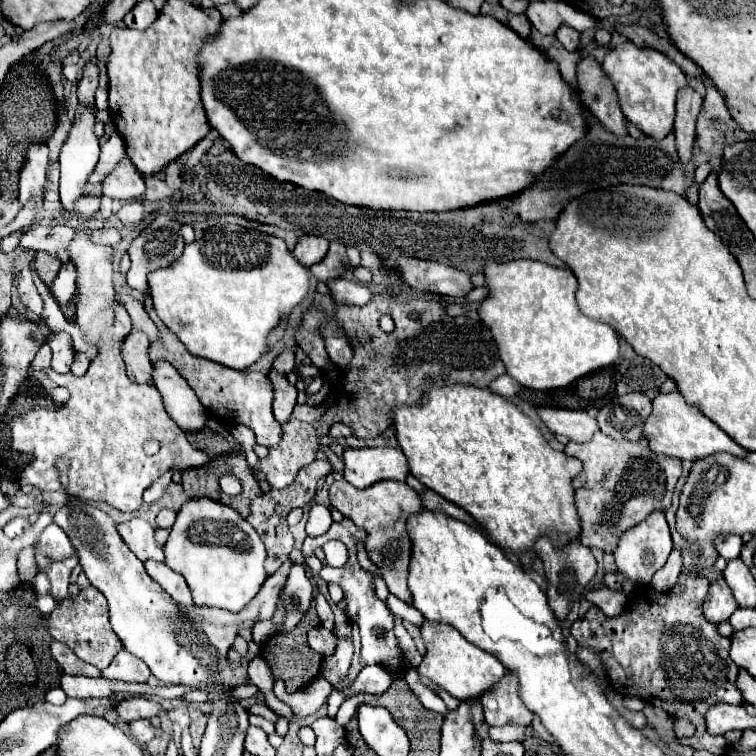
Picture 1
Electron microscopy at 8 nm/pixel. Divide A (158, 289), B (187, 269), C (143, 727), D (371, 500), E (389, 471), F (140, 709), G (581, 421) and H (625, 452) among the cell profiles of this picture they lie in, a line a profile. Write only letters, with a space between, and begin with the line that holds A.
A B
C
D
E
F
G
H

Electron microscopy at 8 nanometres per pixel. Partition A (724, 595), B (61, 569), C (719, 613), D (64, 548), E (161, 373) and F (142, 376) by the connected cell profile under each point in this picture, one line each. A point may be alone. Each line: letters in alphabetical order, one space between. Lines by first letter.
A C
B
D
E
F

